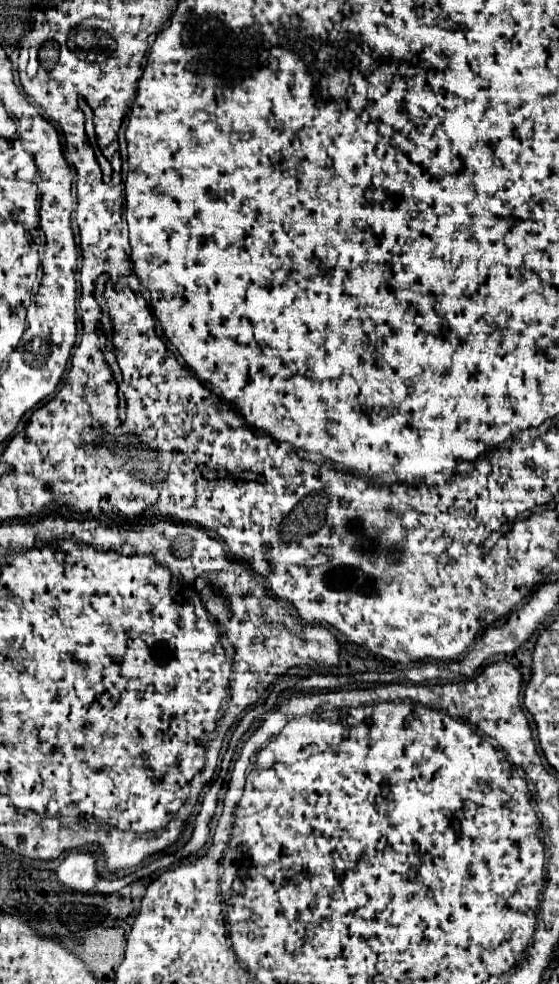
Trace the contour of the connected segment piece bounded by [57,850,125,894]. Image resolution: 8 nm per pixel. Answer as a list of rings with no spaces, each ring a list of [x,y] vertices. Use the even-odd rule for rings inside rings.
[[[71,852],[65,856],[65,860],[57,868],[57,878],[63,886],[79,892],[93,892],[93,894],[113,894],[113,886],[125,884],[123,878],[113,876],[101,876],[97,874],[97,860],[89,852]]]

